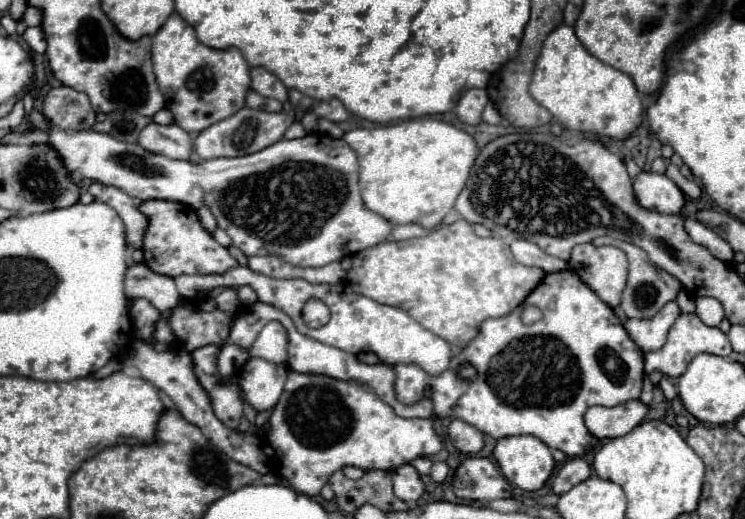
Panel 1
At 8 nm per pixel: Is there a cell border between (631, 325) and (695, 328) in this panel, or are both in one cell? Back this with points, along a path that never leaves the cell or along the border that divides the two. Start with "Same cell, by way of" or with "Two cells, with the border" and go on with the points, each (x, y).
Two cells, with the border (645, 353), (655, 352), (664, 346), (670, 328), (681, 313)

